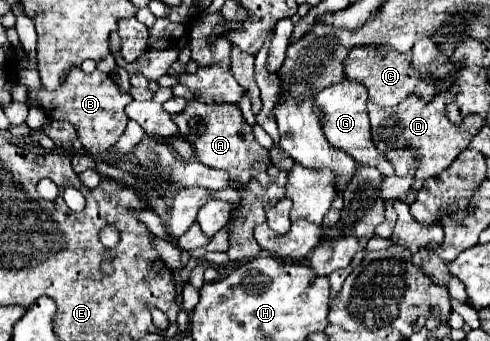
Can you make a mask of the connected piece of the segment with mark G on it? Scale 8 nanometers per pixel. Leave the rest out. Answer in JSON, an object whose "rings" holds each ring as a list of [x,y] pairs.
{"rings":[[[349,79],[337,83],[337,85],[329,85],[323,91],[319,91],[315,95],[315,103],[319,105],[319,109],[325,113],[325,123],[323,123],[323,131],[329,139],[329,143],[335,149],[341,149],[345,153],[349,153],[357,165],[373,165],[377,167],[383,175],[393,175],[393,165],[387,163],[385,155],[381,155],[371,139],[371,125],[369,125],[369,117],[367,117],[367,91],[365,87],[361,87],[361,83],[353,83]]]}

